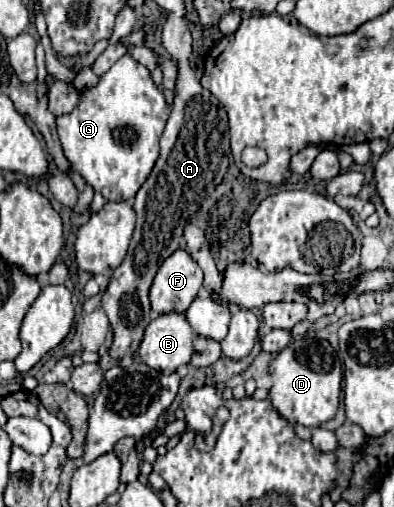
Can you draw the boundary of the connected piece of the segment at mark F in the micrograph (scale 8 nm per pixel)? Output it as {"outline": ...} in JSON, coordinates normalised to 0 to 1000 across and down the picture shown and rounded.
{"outline":[[[444,493],[398,533],[378,588],[383,607],[404,619],[470,615],[515,564],[515,536],[485,501]]]}

